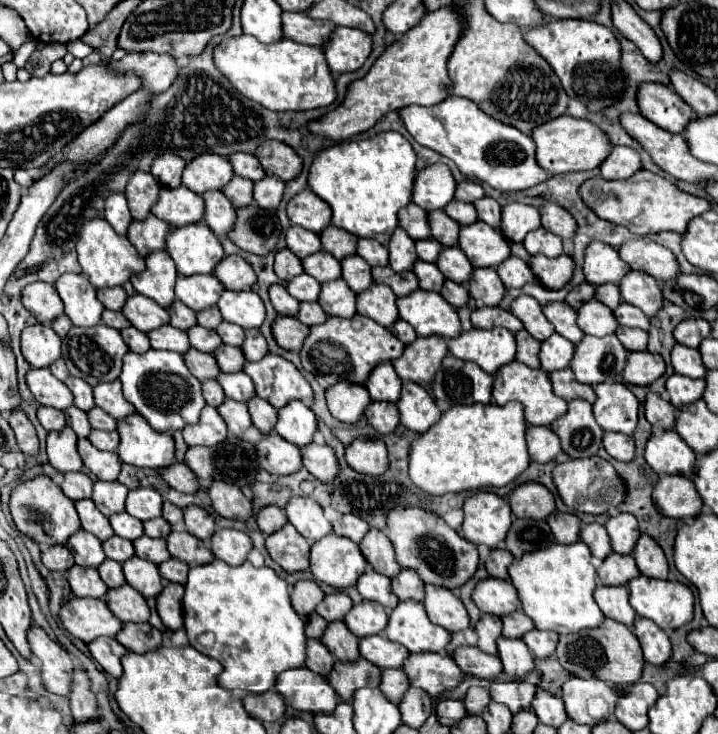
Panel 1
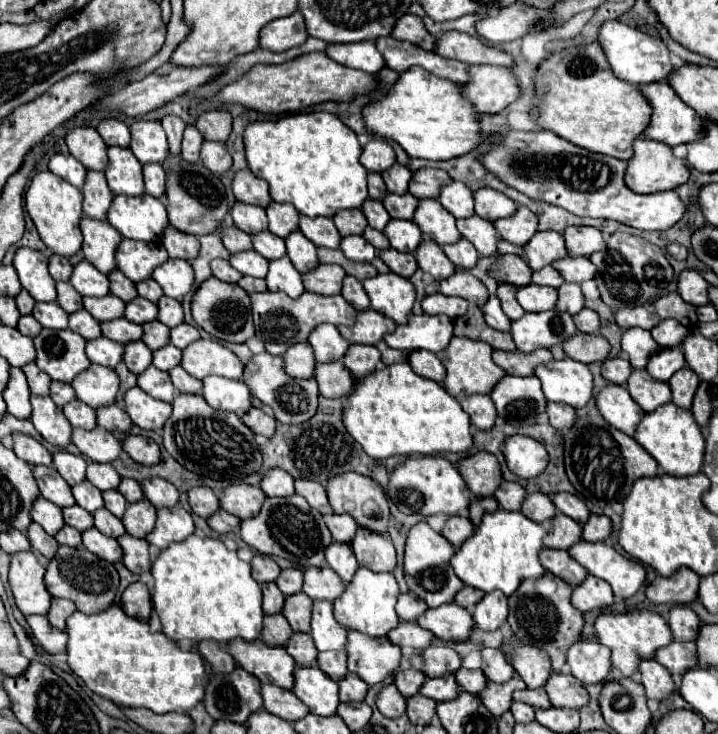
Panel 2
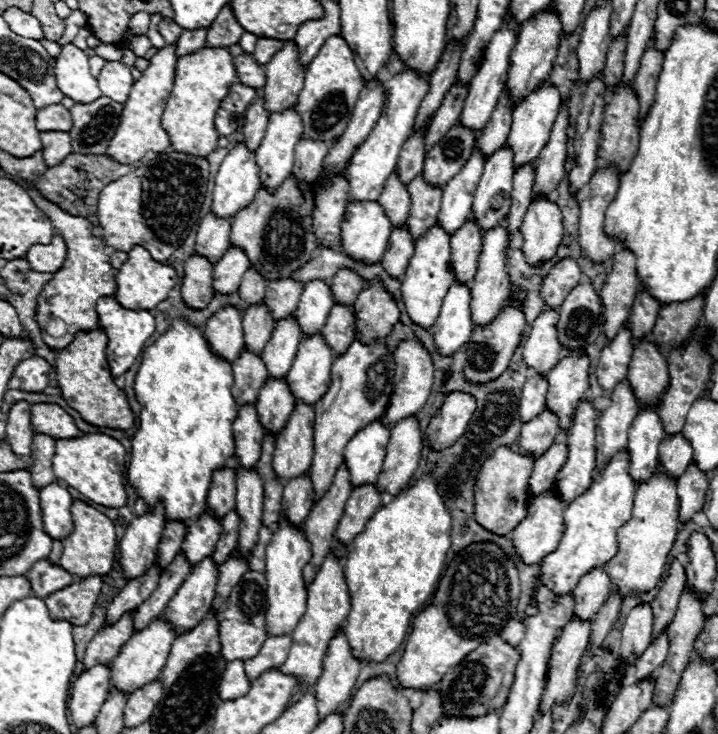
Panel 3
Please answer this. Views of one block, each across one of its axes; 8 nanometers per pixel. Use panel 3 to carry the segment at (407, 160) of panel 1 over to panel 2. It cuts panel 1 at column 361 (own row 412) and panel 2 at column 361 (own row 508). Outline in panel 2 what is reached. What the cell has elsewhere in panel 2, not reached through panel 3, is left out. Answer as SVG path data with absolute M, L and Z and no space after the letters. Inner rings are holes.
M302 112L274 120L256 120L246 126L242 138L248 168L268 182L274 202L288 202L310 218L330 218L342 208L360 208L368 198L368 172L358 162L362 146L356 134L330 112Z

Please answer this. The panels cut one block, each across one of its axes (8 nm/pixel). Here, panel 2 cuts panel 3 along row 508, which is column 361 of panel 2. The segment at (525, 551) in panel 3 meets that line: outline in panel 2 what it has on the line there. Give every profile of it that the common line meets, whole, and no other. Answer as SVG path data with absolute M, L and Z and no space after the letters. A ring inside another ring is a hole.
M360 528L350 546L358 564L370 568L372 572L392 572L396 566L396 550L388 536Z

